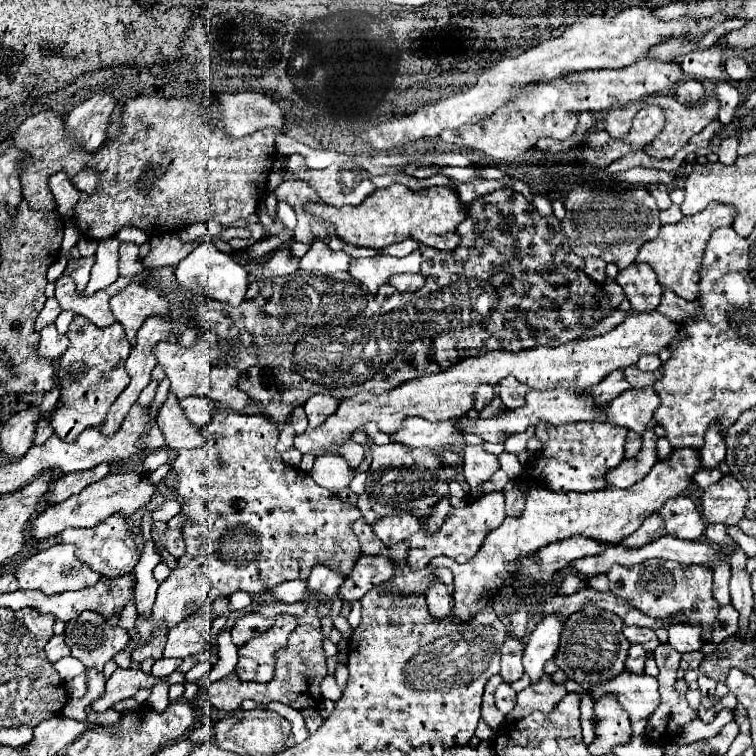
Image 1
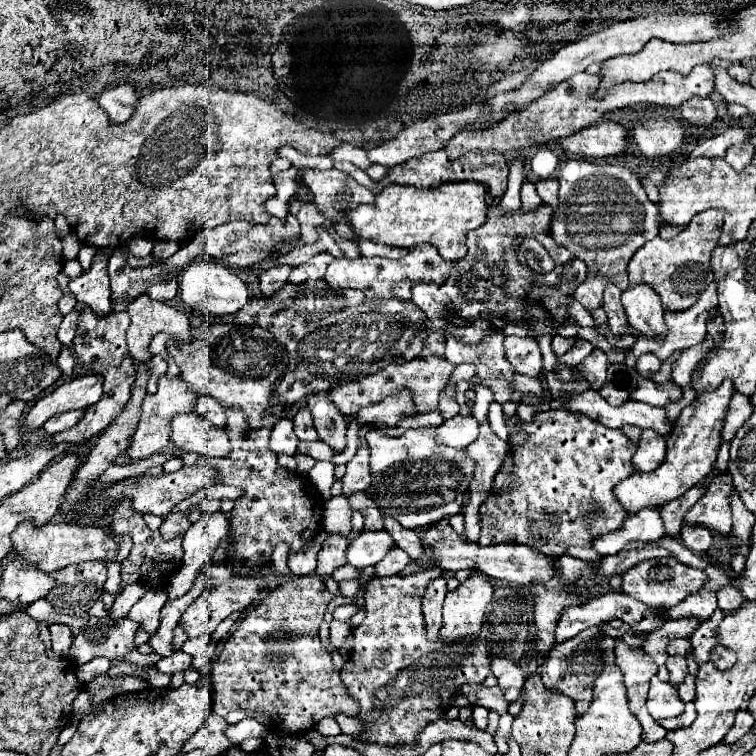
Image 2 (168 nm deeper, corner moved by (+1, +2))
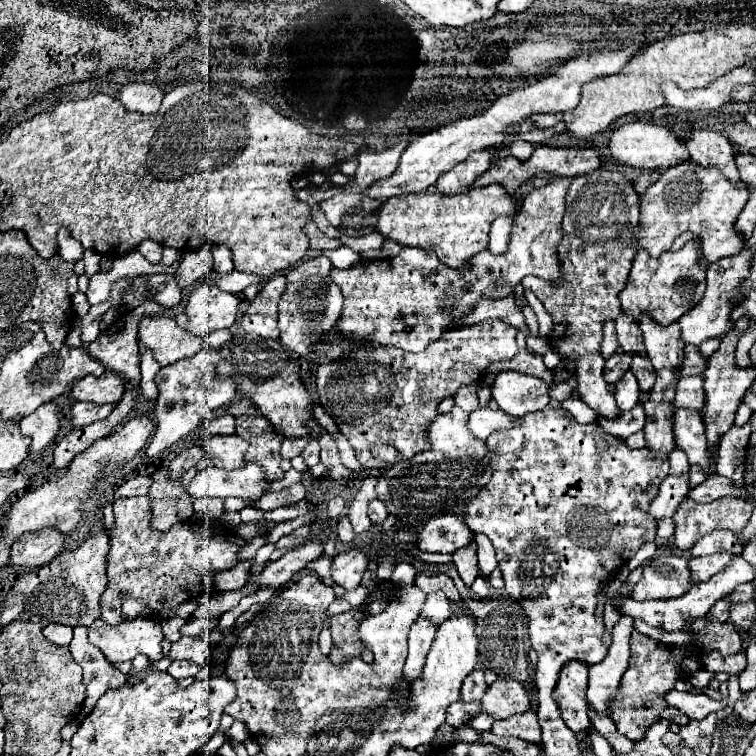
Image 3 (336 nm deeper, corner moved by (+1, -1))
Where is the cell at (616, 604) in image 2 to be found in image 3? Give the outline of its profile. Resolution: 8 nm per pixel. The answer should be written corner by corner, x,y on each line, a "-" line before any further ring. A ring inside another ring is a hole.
737,556
727,565
725,571
713,575
713,579
709,579
707,583
699,583
693,585
685,595
677,597
677,599
665,599
665,601
635,601
633,597
619,597
615,601
615,607
621,615
627,615
631,619
641,619
651,627
663,629
663,631
679,631
685,629
685,623
689,623
689,619
699,619
701,615
705,615
705,611
709,611
723,595
731,593
737,585
753,581
755,577
755,568
751,566
743,557

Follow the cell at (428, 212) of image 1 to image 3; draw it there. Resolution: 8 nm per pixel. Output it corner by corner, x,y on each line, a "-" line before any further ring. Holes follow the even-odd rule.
501,185
473,187
465,195
441,195
441,193
411,193
387,199
379,211
377,233
385,239
399,243
401,247
421,247
433,251
447,267
467,267
469,259
487,249
491,223
499,215
511,215
515,201
505,193

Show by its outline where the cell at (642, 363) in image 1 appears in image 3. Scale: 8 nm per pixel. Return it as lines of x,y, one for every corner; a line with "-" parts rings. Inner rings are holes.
635,355
633,361
631,361
631,373
637,377
641,391
649,391
653,387
653,383
655,383
655,371
653,371
653,365
649,363
647,357

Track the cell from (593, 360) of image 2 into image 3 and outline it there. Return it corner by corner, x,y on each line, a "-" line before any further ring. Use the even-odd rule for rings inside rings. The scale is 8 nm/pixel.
595,169
573,177
565,195
563,239
559,243
559,259
563,261
565,281
554,288
552,282
535,276
526,276
523,287
531,289
553,317
555,331
549,345
565,359
577,363
577,391
579,397
599,415
613,419
619,415
609,383
603,377
605,359
599,355
601,325
607,319
617,319
621,305
619,293
625,289
633,257
637,253
635,231
639,227
641,203
633,183
617,171

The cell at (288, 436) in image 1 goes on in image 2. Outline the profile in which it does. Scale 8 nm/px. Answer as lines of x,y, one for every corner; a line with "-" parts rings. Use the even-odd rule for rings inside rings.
279,418
279,422
273,426
269,448
275,454
295,456
297,454
297,444
299,444
299,438
293,432
293,422
289,418

